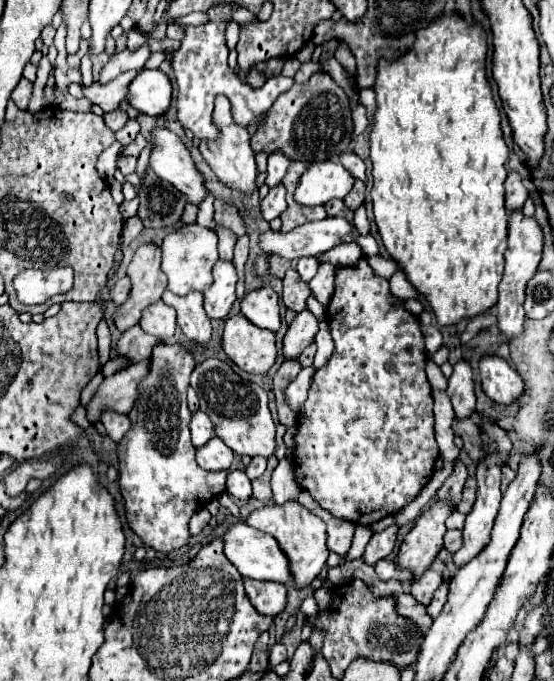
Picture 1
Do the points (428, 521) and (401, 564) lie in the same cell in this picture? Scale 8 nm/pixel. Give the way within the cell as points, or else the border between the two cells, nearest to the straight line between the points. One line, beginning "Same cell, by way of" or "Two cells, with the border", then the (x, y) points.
Same cell, by way of (419, 549)

